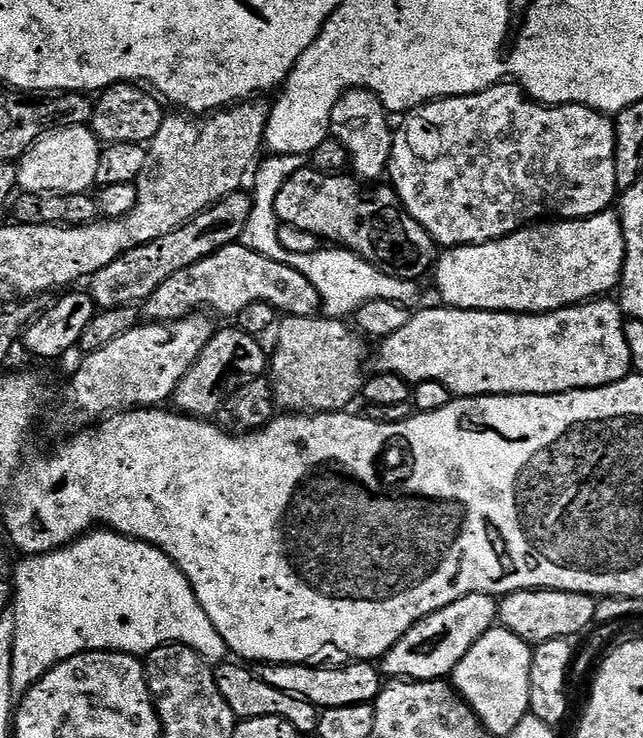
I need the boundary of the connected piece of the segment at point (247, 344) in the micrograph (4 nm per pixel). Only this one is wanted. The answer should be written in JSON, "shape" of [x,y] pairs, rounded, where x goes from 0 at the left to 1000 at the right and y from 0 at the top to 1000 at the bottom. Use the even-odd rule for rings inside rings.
{"shape":[[[372,442],[361,444],[348,444],[331,449],[327,463],[320,463],[320,469],[314,474],[314,480],[308,480],[308,485],[302,491],[302,496],[295,496],[295,501],[289,501],[289,507],[283,512],[283,518],[277,518],[277,523],[271,528],[266,546],[271,549],[272,557],[306,566],[330,566],[342,557],[345,546],[344,533],[336,533],[336,524],[342,520],[342,514],[362,499],[373,508],[373,512],[404,512],[412,508],[414,500],[420,493],[420,482],[404,467],[406,462],[397,455],[383,453]]]}

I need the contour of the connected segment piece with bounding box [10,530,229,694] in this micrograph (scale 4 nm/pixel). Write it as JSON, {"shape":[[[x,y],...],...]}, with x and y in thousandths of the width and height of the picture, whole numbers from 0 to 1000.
{"shape":[[[145,718],[114,732],[100,743],[87,743],[82,748],[67,748],[64,753],[44,753],[25,770],[25,786],[22,785],[22,812],[16,825],[16,832],[22,837],[22,902],[19,904],[19,936],[25,940],[36,940],[47,935],[53,924],[59,924],[76,911],[86,900],[95,900],[98,894],[115,892],[129,883],[198,883],[201,886],[229,886],[240,882],[253,873],[286,873],[291,878],[299,878],[311,890],[325,900],[334,902],[356,888],[351,870],[345,859],[327,843],[320,827],[308,816],[289,778],[269,762],[250,743],[241,743],[236,737],[229,737],[226,732],[207,732],[202,726],[193,726],[188,721],[173,718]]]}

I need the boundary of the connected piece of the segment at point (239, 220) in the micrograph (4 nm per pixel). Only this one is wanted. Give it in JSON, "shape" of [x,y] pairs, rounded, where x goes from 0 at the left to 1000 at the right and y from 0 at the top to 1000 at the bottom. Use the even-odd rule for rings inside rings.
{"shape":[[[384,259],[359,260],[356,266],[345,268],[339,275],[330,276],[320,285],[314,285],[300,298],[291,298],[281,309],[264,312],[264,317],[252,317],[252,322],[240,322],[240,328],[227,328],[208,339],[191,341],[188,347],[177,350],[177,355],[171,355],[171,360],[159,360],[159,366],[152,366],[140,375],[143,408],[148,409],[151,419],[156,420],[165,417],[204,417],[222,413],[224,408],[233,404],[233,398],[240,398],[240,393],[246,393],[246,388],[252,388],[252,382],[258,382],[258,377],[277,371],[277,366],[289,366],[289,360],[305,358],[314,350],[369,329],[376,312],[383,312],[383,301],[389,297],[390,283],[392,268]]]}

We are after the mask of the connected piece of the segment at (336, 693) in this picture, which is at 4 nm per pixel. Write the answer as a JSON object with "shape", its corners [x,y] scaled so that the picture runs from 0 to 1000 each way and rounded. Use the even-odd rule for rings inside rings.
{"shape":[[[541,897],[537,905],[490,905],[490,898],[407,900],[397,907],[398,916],[414,930],[439,935],[445,940],[468,943],[495,961],[530,959],[552,954],[579,954],[594,936],[594,911],[579,897]]]}

